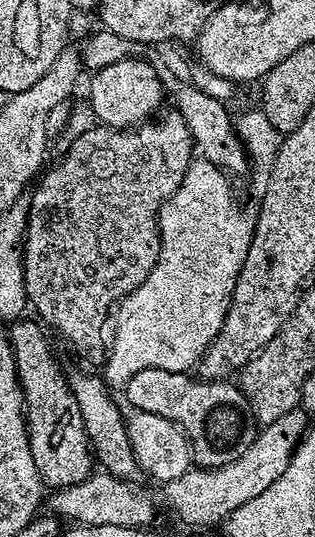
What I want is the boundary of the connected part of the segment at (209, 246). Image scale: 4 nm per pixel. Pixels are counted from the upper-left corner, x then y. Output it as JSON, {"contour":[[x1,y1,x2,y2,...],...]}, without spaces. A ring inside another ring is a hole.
{"contour":[[196,159,179,189,161,206,161,251,157,266,118,305,113,316,115,341,111,344,107,369,101,372,108,389,126,389,137,370,194,369,213,338,217,338,255,229,252,209,250,212,239,205,227,180,230,180,228,173,207,160]]}

